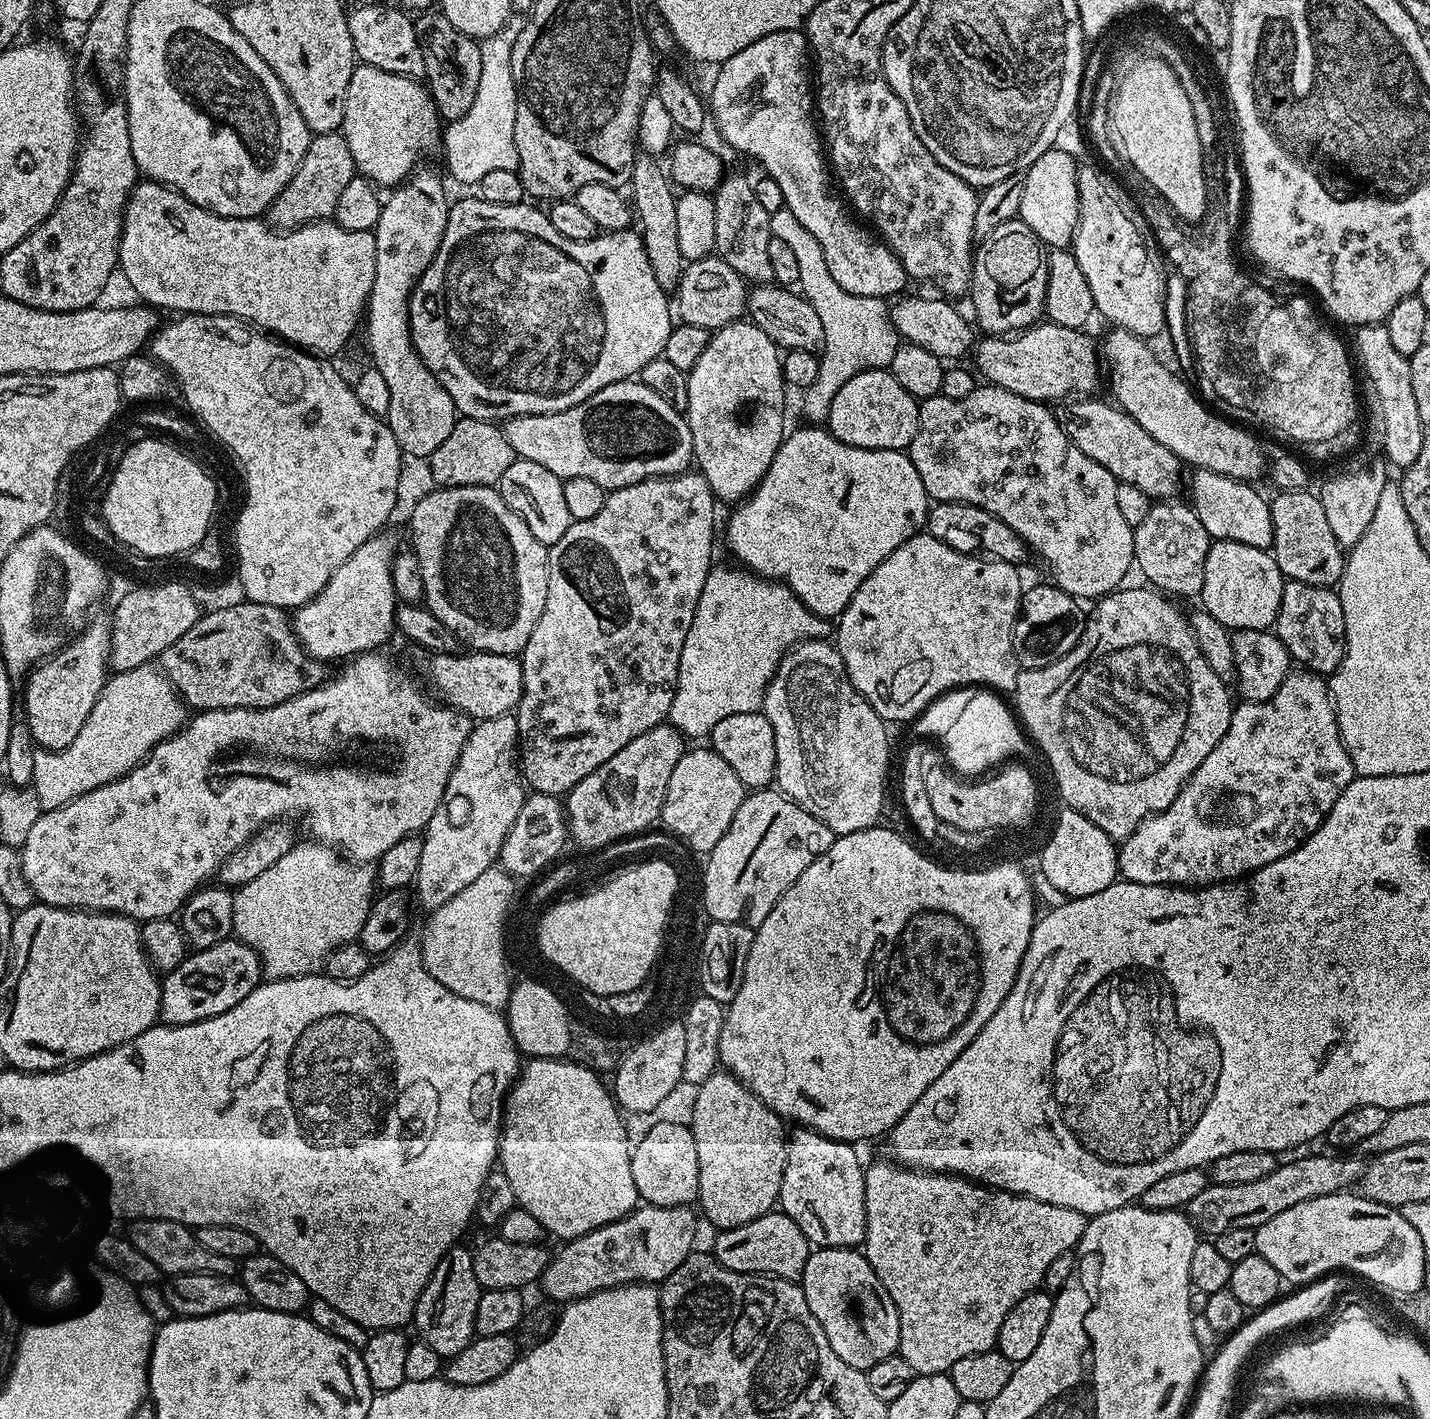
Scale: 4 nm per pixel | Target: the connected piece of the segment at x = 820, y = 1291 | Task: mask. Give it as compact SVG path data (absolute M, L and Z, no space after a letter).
M856 1248L809 1251L802 1287L810 1314L818 1318L818 1326L822 1326L834 1354L838 1354L842 1362L867 1370L874 1362L897 1355L900 1346L898 1310L863 1251Z

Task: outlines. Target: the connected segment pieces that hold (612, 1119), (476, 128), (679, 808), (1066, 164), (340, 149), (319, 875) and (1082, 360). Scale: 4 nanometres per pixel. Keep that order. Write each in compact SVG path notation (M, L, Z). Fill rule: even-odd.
M557 1058L555 1060L529 1059L520 1069L520 1075L516 1077L516 1082L512 1086L512 1091L508 1093L502 1109L502 1123L500 1135L498 1137L498 1168L506 1174L510 1182L510 1187L514 1189L514 1198L517 1205L525 1208L538 1222L542 1222L545 1233L554 1235L560 1242L576 1240L579 1236L590 1234L610 1222L618 1222L624 1216L629 1216L633 1208L637 1207L640 1195L634 1186L634 1174L632 1173L632 1148L630 1140L628 1144L628 1132L624 1129L625 1117L618 1107L613 1093L604 1089L601 1078L587 1063L571 1064L571 1059Z
M513 12L503 24L502 30L492 36L483 37L479 41L482 54L481 79L478 81L478 91L470 110L458 120L451 121L442 134L442 153L451 176L462 184L477 185L484 174L493 170L518 170L517 146L514 144L514 121L517 117L516 84L513 81L512 50L518 35L528 25L525 13Z
M711 747L696 748L693 752L691 749L685 751L682 758L678 758L678 766L674 766L674 774L670 774L670 786L666 786L660 820L677 841L683 842L691 850L693 848L696 852L707 854L714 850L714 846L718 846L718 838L722 838L730 822L734 822L734 814L738 814L738 806L742 806L745 795L746 789L738 774L734 774L734 770L730 770L730 766L726 766L726 762L722 762L722 758L718 758Z
M1053 146L1023 173L1024 189L1019 219L1024 220L1030 230L1034 230L1041 244L1052 250L1068 248L1076 236L1076 227L1080 225L1077 167L1078 160L1070 153L1063 152L1060 146Z
M331 132L321 136L313 135L308 141L308 149L290 182L274 198L266 213L266 220L271 227L277 230L300 228L303 224L313 224L316 220L327 220L335 217L338 206L338 194L342 194L343 188L350 182L352 176L357 175L356 163L350 154L350 146L346 146L346 138L340 132Z
M311 843L293 844L290 851L270 866L270 870L258 874L254 882L246 882L234 892L232 930L235 939L249 944L260 955L263 975L274 980L315 973L333 948L353 943L359 937L374 899L372 883L376 876L372 873L371 863L353 862L329 845Z
M1037 322L1030 328L1009 336L985 335L974 344L974 368L987 383L1010 390L1010 394L1022 394L1041 402L1060 402L1073 394L1088 394L1099 380L1102 380L1102 360L1098 355L1098 344L1088 337L1087 331L1078 328L1058 326L1051 322Z

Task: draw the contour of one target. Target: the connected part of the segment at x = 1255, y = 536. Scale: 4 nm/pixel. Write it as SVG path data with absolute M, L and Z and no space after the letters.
M1195 469L1190 476L1190 484L1192 480L1192 500L1190 499L1190 506L1194 510L1194 514L1198 514L1198 522L1202 522L1202 526L1206 526L1206 534L1211 536L1213 540L1233 540L1234 542L1242 542L1246 546L1254 546L1255 548L1262 548L1265 550L1271 549L1272 539L1274 538L1274 526L1272 525L1272 505L1262 493L1256 489L1251 483L1243 480L1235 480L1226 474L1214 474L1214 470Z

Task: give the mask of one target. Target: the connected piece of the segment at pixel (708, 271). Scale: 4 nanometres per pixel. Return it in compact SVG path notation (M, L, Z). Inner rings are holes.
M713 254L685 263L684 273L674 293L674 312L683 323L709 330L724 328L745 315L749 285L726 262Z

